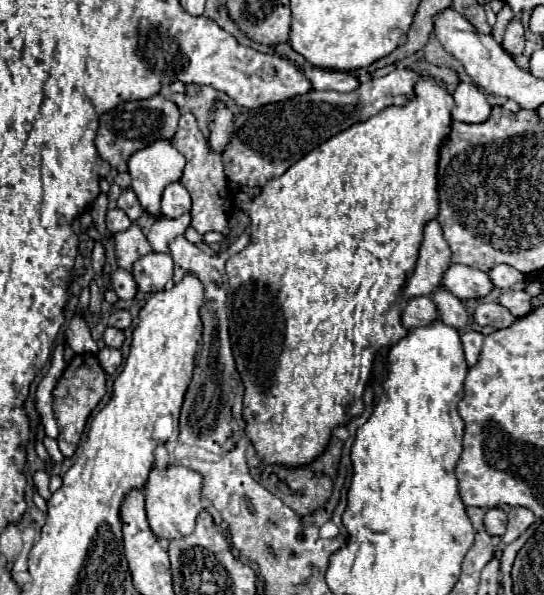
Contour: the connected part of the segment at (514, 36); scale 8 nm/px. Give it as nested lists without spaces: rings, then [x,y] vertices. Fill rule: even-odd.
[[[513,18],[509,22],[509,26],[507,26],[507,32],[505,32],[505,38],[503,38],[503,48],[509,54],[519,56],[523,52],[523,46],[525,46],[523,34],[525,34],[525,26],[517,18]]]

